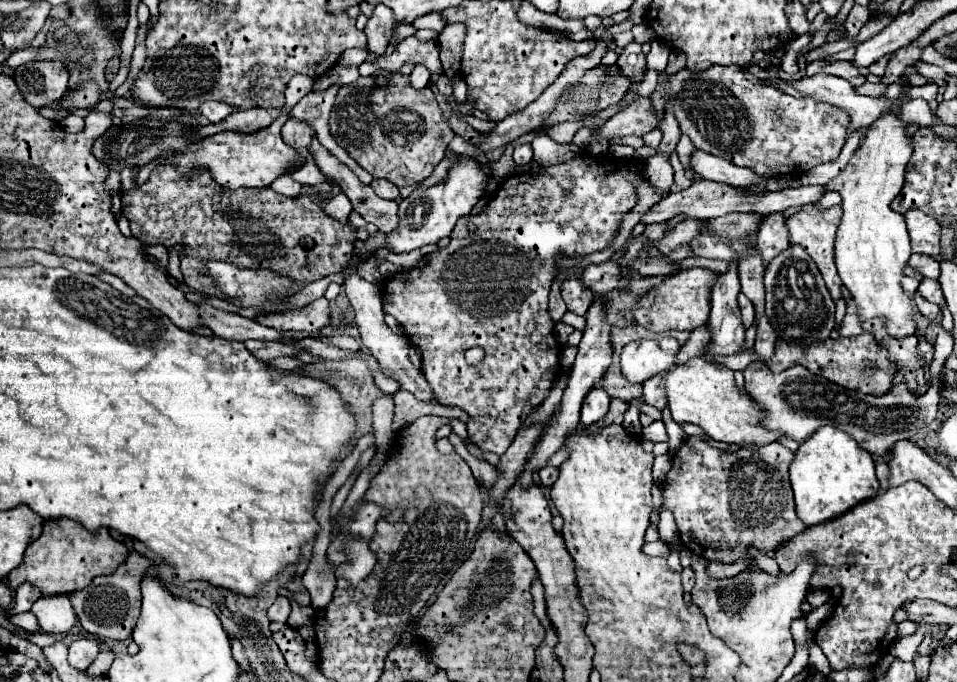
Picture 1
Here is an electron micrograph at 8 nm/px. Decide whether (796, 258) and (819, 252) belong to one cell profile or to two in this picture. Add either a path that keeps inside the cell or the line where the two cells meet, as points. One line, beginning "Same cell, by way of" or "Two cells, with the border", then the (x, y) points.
Two cells, with the border (791, 245), (801, 246), (808, 252), (810, 258), (816, 263), (826, 288), (830, 291), (830, 296), (835, 303)

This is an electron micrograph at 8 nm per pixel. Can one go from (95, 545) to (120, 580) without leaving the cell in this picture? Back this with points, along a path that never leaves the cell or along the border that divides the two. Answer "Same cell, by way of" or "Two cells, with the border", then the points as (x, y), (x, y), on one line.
Two cells, with the border (69, 595), (82, 591), (82, 588), (89, 586), (90, 582), (98, 576), (113, 574), (118, 569), (118, 566), (121, 566), (127, 560), (130, 550)

